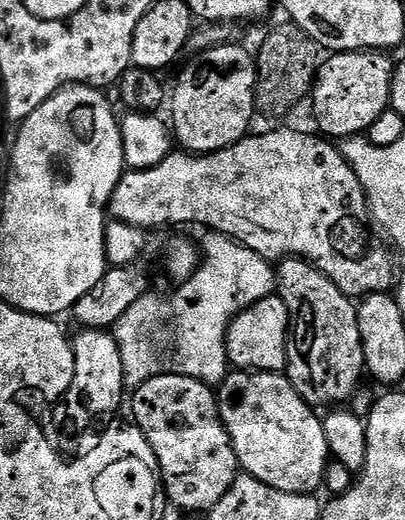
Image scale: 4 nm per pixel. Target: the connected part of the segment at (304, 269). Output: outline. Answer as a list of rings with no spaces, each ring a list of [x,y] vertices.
[[[285,259],[280,265],[280,288],[285,288],[286,294],[294,293],[301,300],[301,318],[298,321],[296,318],[289,342],[289,382],[299,391],[301,398],[314,407],[348,402],[345,400],[356,391],[361,373],[363,377],[367,369],[358,306],[355,301],[353,305],[352,299],[340,289],[342,286],[332,276],[322,273],[310,262]]]

